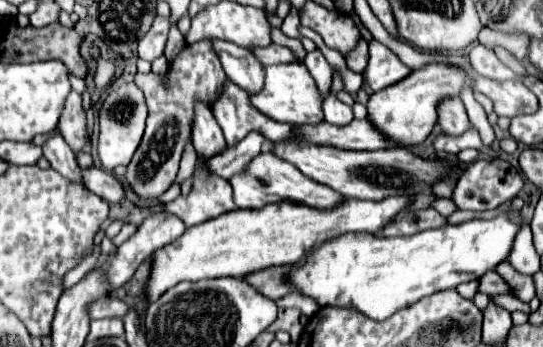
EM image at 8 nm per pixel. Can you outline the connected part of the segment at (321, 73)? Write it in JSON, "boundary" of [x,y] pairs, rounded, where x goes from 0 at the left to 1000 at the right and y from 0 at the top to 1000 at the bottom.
{"boundary":[[[580,141],[580,147],[565,153],[565,164],[558,170],[558,182],[565,187],[569,210],[576,216],[576,228],[580,228],[580,239],[584,239],[587,262],[591,262],[595,274],[602,274],[602,268],[606,268],[606,256],[610,256],[613,199],[610,199],[610,187],[599,176],[595,153],[591,153],[587,141]]]}

